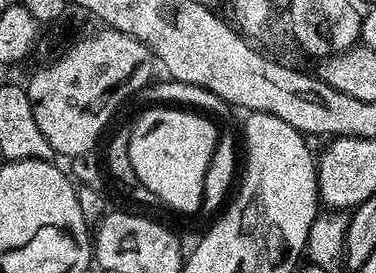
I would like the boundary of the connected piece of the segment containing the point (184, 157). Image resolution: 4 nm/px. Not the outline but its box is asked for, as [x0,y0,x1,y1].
[129,108,220,214]

